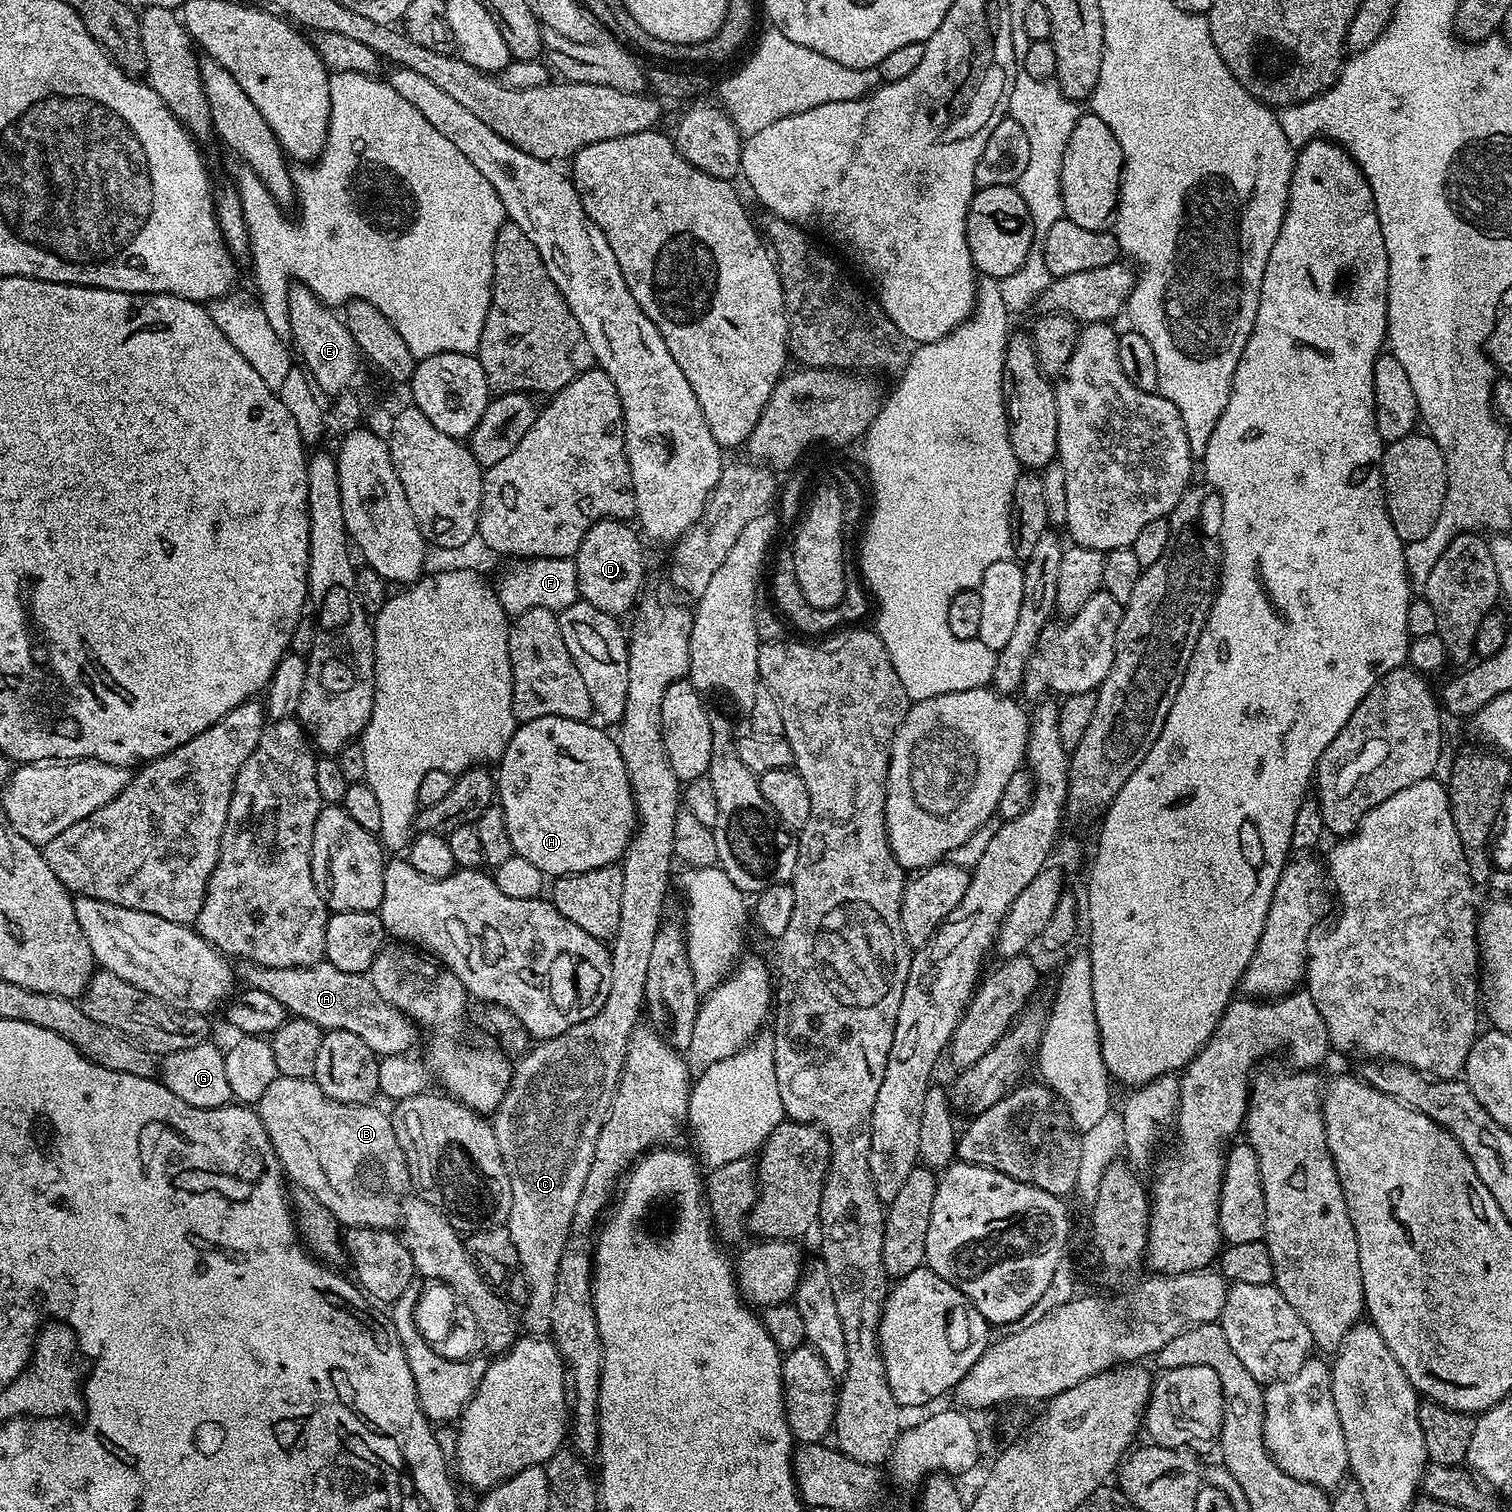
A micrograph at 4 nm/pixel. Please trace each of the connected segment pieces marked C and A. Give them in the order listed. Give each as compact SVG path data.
M643 604L638 608L640 621L633 626L632 632L630 628L628 697L626 710L618 725L618 743L636 803L637 826L622 861L622 918L618 922L616 935L610 941L610 994L606 994L606 1002L602 1002L602 1010L598 1010L594 1018L586 1018L586 1022L578 1022L554 1038L539 1041L519 1057L520 1064L518 1060L510 1086L490 1120L498 1138L498 1150L502 1150L506 1174L510 1178L512 1201L506 1227L510 1238L514 1238L519 1271L523 1272L528 1283L528 1301L522 1306L522 1324L532 1334L548 1334L552 1331L558 1262L564 1253L568 1234L572 1231L574 1206L578 1206L578 1198L582 1198L582 1186L586 1186L586 1174L590 1174L590 1166L594 1162L594 1150L602 1122L606 1122L610 1102L624 1069L628 1040L642 1020L646 969L650 963L654 938L666 916L664 899L668 896L668 875L674 865L674 818L682 810L682 781L670 767L670 758L666 758L666 742L662 742L662 694L666 694L674 682L688 675L692 612L680 604Z
M327 962L311 964L305 968L264 968L261 964L249 963L245 963L243 967L241 972L239 969L239 979L241 976L245 980L243 983L249 988L257 988L265 994L278 998L278 1002L282 1002L285 1011L293 1017L306 1018L319 1028L330 1032L346 1030L350 1034L358 1034L358 1038L362 1038L362 1042L366 1042L366 1046L370 1046L370 1050L374 1050L380 1058L403 1056L413 1051L412 1047L416 1044L416 1032L418 1033L417 1025L397 1008L390 1006L390 1002L386 1002L386 998L382 998L378 990L374 990L371 975L338 970L338 966Z

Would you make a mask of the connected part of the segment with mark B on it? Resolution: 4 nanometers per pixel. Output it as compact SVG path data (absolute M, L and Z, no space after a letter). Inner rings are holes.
M277 1074L274 1082L270 1082L270 1086L266 1089L266 1094L262 1094L258 1111L262 1126L274 1146L276 1156L280 1160L280 1166L284 1169L284 1175L289 1181L294 1180L298 1184L296 1186L299 1189L309 1192L318 1202L322 1202L322 1206L326 1206L326 1210L330 1210L330 1214L334 1214L334 1218L342 1226L347 1226L348 1228L386 1228L392 1230L400 1223L400 1202L410 1192L408 1163L406 1162L406 1154L402 1154L402 1146L398 1146L398 1138L394 1134L391 1115L387 1111L383 1112L380 1108L372 1107L376 1106L373 1106L371 1103L347 1104L346 1102L332 1100L316 1085L315 1079L286 1078Z

